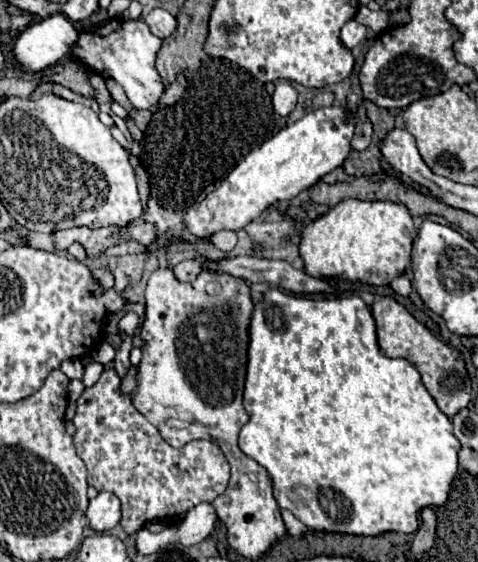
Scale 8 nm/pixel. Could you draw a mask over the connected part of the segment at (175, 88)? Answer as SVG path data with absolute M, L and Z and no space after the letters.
M178 75L178 79L176 79L176 81L174 81L166 91L164 91L164 95L162 95L162 99L160 99L158 107L174 105L174 103L182 97L184 89L186 89L186 79L184 79L184 75Z

